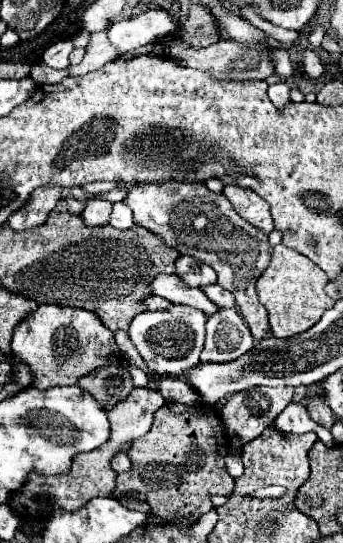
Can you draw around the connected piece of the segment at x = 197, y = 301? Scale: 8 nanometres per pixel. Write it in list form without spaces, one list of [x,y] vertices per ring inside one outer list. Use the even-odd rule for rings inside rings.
[[[156,275],[154,281],[150,281],[150,291],[152,295],[164,297],[170,303],[180,303],[180,305],[190,305],[194,309],[200,309],[206,315],[218,311],[218,307],[206,295],[202,295],[202,289],[186,287],[178,275]]]

